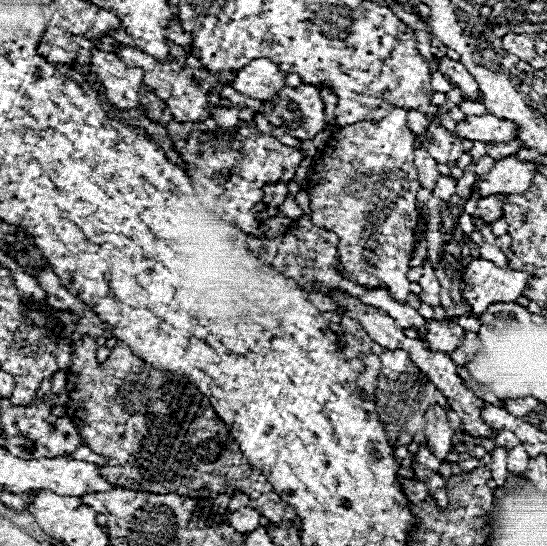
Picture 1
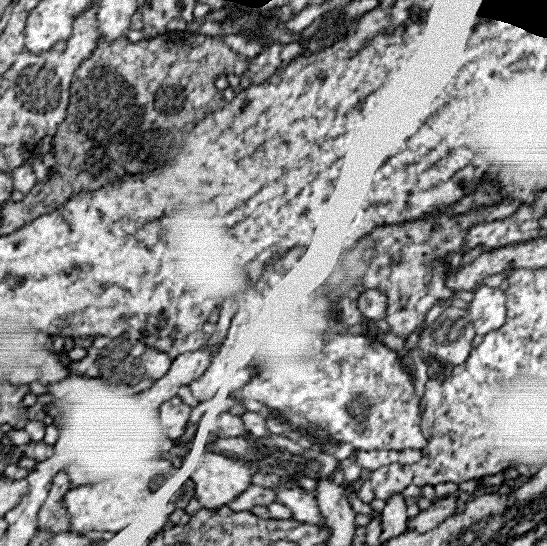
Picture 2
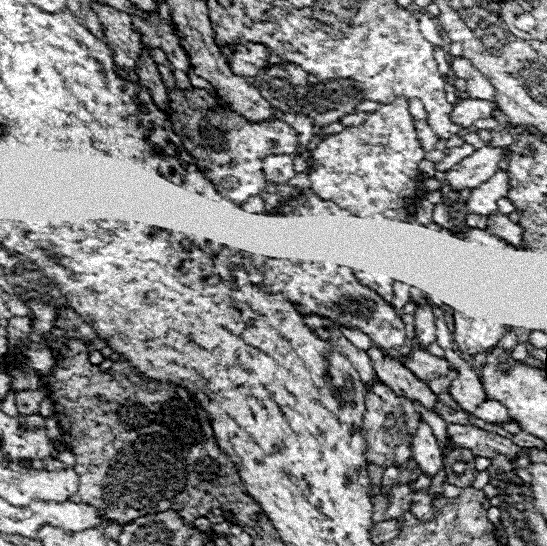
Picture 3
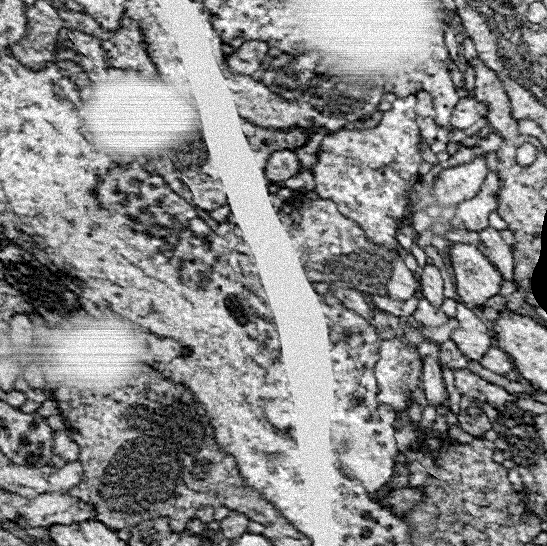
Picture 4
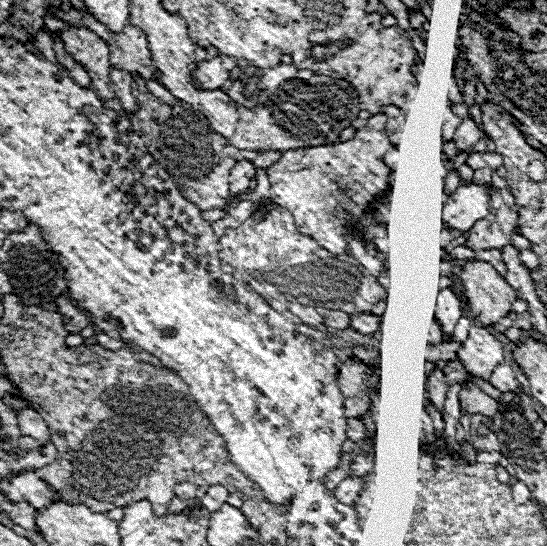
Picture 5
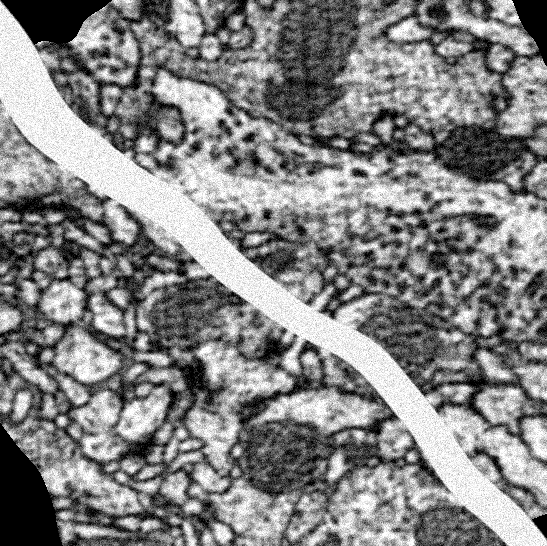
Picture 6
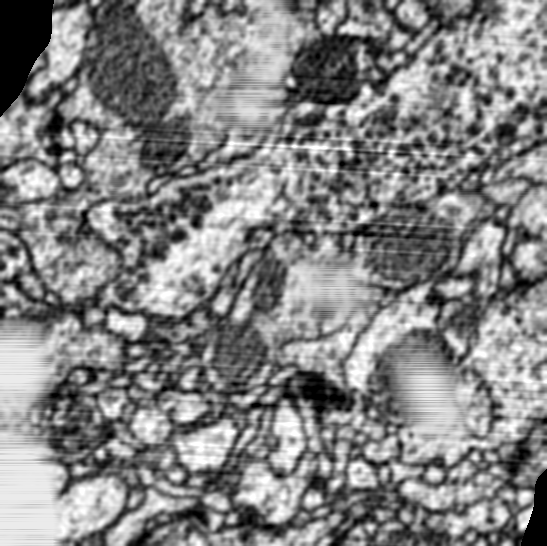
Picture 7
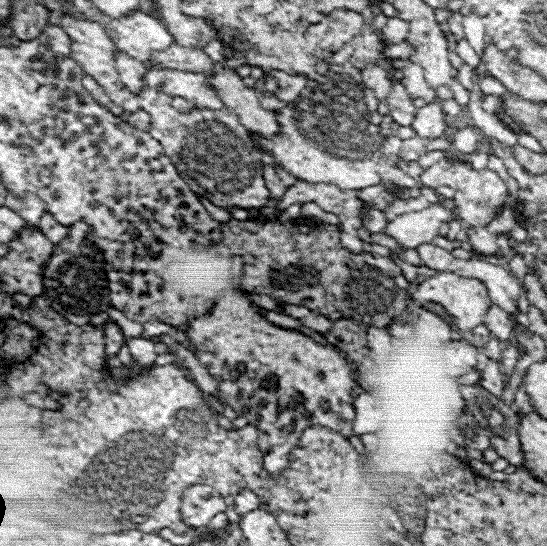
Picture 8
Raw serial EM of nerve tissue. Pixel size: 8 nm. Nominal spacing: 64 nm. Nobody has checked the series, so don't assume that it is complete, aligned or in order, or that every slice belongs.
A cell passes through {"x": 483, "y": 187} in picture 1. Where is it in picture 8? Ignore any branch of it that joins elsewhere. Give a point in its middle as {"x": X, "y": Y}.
{"x": 412, "y": 228}

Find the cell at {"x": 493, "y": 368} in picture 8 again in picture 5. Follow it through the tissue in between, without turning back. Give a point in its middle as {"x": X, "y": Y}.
{"x": 504, "y": 379}

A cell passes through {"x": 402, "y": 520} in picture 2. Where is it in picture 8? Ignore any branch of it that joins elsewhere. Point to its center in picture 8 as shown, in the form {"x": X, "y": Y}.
{"x": 431, "y": 121}

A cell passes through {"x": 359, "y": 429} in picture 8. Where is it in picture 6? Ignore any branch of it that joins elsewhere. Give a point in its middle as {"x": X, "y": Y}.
{"x": 121, "y": 229}

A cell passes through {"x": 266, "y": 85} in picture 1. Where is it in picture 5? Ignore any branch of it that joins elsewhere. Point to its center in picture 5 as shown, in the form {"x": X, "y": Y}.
{"x": 213, "y": 73}

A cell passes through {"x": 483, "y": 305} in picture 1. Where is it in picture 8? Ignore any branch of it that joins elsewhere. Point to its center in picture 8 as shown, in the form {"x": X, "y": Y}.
{"x": 467, "y": 300}

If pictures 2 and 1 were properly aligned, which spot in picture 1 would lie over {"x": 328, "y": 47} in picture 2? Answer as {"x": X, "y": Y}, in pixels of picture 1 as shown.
{"x": 47, "y": 251}

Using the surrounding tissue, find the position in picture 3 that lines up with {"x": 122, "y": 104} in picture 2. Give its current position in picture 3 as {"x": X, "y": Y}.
{"x": 145, "y": 458}

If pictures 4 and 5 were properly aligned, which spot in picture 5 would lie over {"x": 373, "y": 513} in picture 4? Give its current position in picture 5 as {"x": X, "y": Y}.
{"x": 331, "y": 499}

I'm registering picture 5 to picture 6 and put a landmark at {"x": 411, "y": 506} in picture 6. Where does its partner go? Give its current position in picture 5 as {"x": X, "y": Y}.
{"x": 222, "y": 5}

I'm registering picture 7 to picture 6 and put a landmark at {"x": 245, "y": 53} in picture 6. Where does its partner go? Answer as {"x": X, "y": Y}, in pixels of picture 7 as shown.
{"x": 95, "y": 151}

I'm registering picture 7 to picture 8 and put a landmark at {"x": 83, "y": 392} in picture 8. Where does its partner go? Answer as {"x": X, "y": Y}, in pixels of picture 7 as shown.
{"x": 224, "y": 51}

